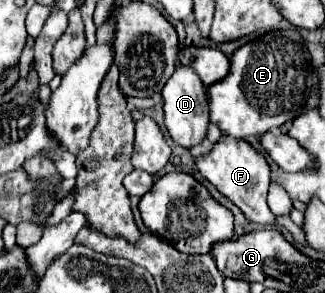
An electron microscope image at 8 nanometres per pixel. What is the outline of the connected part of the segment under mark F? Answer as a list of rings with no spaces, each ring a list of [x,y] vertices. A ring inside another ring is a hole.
[[[223,136],[219,140],[219,144],[215,144],[213,150],[207,156],[197,158],[195,164],[201,172],[201,176],[205,180],[209,180],[223,196],[227,196],[245,214],[245,218],[249,222],[263,224],[263,226],[273,226],[275,224],[275,216],[271,214],[271,210],[267,206],[267,190],[269,190],[269,184],[271,184],[269,164],[247,142]]]

